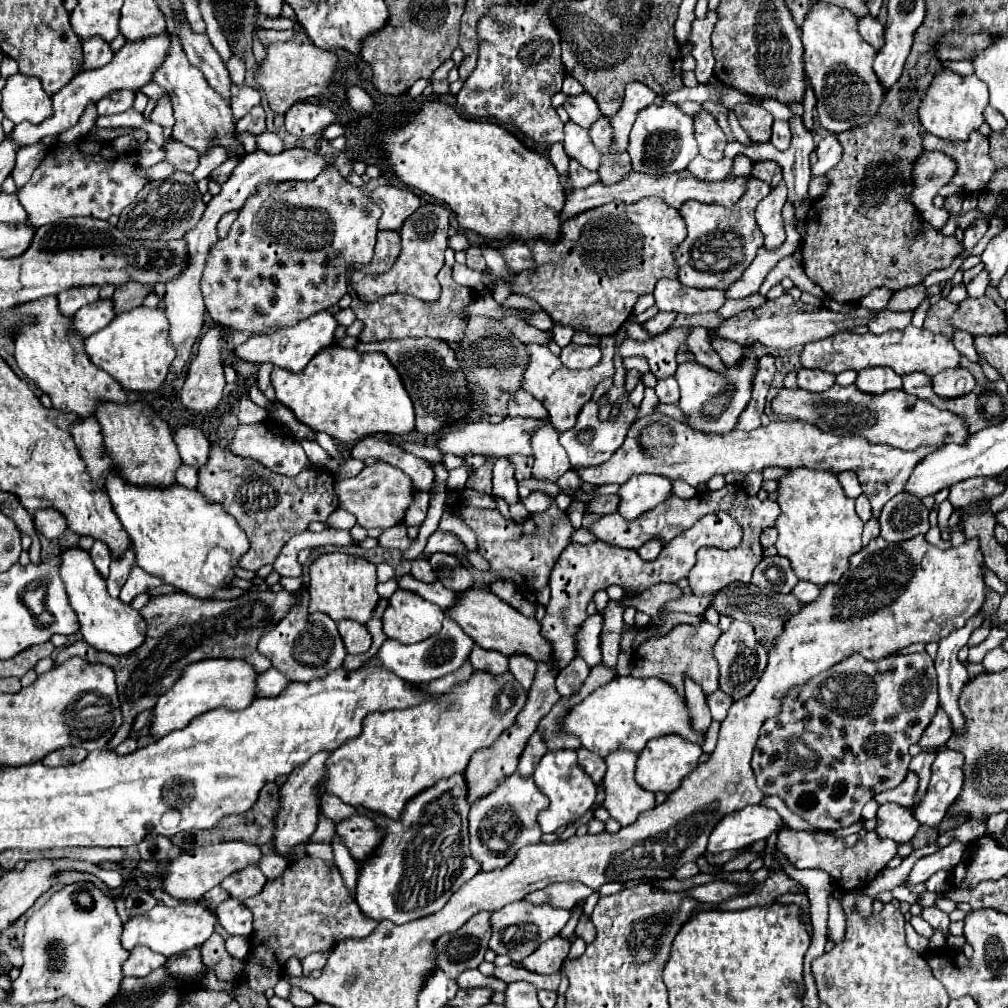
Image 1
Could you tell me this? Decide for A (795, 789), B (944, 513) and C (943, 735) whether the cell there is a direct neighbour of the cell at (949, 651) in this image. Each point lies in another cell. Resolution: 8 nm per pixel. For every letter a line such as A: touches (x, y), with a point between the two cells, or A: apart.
A: touches (936, 683)
B: apart
C: touches (948, 718)

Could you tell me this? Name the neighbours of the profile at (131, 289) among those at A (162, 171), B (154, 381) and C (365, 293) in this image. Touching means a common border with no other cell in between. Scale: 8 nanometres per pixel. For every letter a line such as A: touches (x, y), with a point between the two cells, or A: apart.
A: apart
B: touches (129, 310)
C: apart

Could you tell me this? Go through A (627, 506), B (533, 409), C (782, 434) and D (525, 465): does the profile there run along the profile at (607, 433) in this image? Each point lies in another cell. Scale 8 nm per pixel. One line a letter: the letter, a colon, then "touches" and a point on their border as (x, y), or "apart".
A: apart
B: apart
C: touches (611, 456)
D: apart

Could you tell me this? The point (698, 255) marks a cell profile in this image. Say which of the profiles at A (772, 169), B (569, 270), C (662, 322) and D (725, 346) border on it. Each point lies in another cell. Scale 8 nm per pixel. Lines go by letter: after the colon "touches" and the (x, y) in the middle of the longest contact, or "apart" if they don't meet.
A: touches (761, 179)
B: touches (679, 243)
C: apart
D: apart

